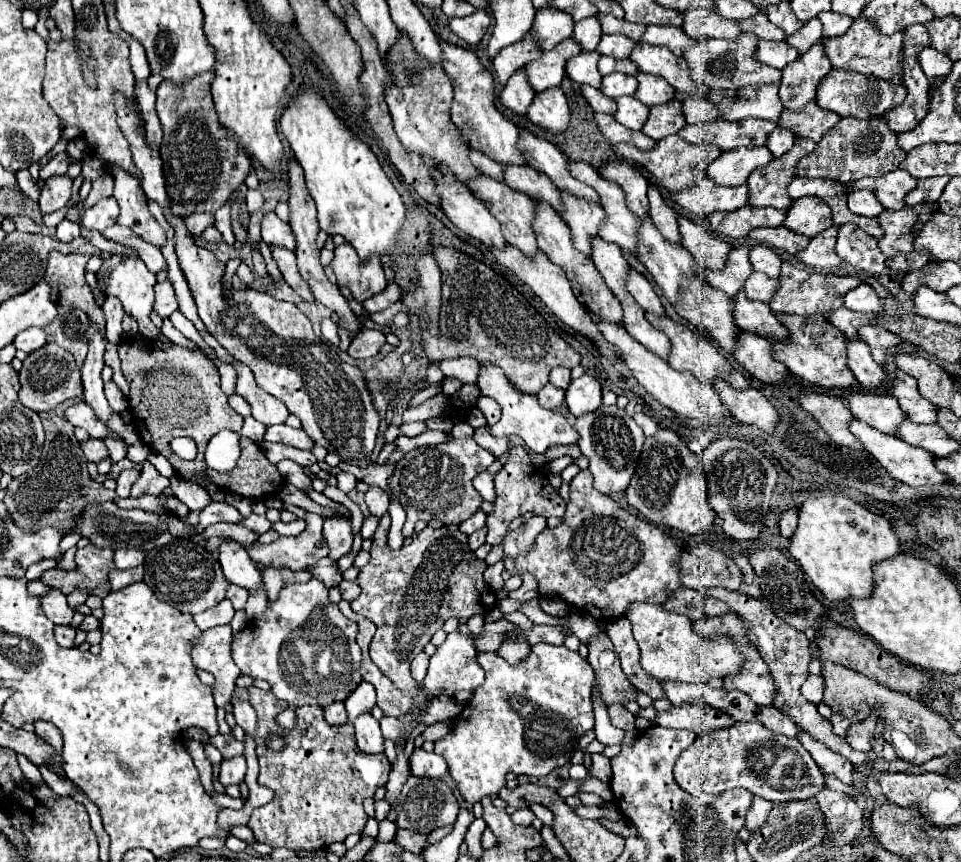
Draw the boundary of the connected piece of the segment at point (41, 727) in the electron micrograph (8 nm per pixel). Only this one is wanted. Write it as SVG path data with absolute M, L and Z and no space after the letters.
M37 720L35 722L35 734L41 736L45 742L49 742L53 748L57 748L57 768L61 768L61 748L63 748L61 732L53 724L49 724L45 720Z

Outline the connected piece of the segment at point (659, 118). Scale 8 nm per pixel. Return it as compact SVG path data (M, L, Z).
M671 100L665 106L651 108L651 114L647 124L643 126L643 132L657 142L671 134L677 134L683 126L685 126L685 116L681 110L681 102Z

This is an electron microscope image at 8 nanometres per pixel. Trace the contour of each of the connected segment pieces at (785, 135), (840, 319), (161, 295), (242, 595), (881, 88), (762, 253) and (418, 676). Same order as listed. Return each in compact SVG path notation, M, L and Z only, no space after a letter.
M777 126L777 128L773 130L773 134L769 134L769 140L767 140L767 148L773 152L775 158L783 156L793 144L795 144L793 132L781 130L781 126Z
M845 306L837 308L837 310L831 310L827 320L839 328L847 338L857 338L857 326L861 324L869 324L871 320L867 318L867 314L863 312L853 312L853 310L847 310Z
M163 280L163 282L157 282L155 284L155 312L159 316L169 316L173 314L175 310L179 308L177 304L177 296L175 296L175 290L173 290L173 284L169 280Z
M229 584L229 586L227 586L225 598L229 598L229 600L233 602L233 608L235 608L235 610L243 610L243 608L245 608L247 596L249 596L249 592L247 592L245 588L235 586L235 584Z
M831 70L821 82L817 84L817 104L825 110L831 110L839 116L853 116L853 118L881 118L891 108L899 106L905 100L905 86L893 86L887 80L865 76L859 72L849 70Z
M751 246L749 250L749 262L753 266L753 270L757 272L765 272L771 278L779 278L779 268L781 268L781 258L777 256L777 252L769 246Z
M425 652L417 654L417 658L411 662L411 674L419 684L423 682L423 678L427 674L427 666L429 666L429 656Z

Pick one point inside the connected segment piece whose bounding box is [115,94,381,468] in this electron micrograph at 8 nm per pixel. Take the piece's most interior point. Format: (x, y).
(275, 339)

